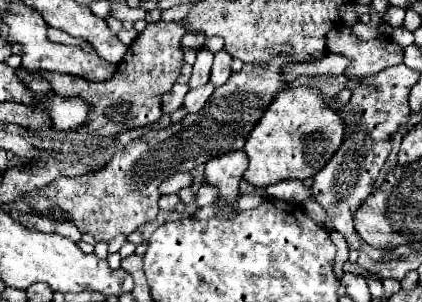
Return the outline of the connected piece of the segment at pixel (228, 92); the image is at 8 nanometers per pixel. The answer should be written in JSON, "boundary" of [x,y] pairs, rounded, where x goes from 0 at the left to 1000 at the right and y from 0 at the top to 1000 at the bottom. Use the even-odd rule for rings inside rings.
{"boundary":[[[652,185],[628,212],[576,212],[571,238],[547,245],[547,258],[505,305],[476,371],[443,377],[429,404],[405,411],[400,424],[358,430],[315,464],[230,576],[145,589],[88,636],[69,636],[69,649],[55,656],[92,702],[140,682],[164,702],[168,735],[192,768],[220,775],[225,795],[254,801],[273,788],[273,775],[310,775],[334,742],[367,728],[377,695],[372,623],[386,596],[415,570],[448,570],[509,517],[576,490],[585,450],[628,377],[647,318],[680,285],[671,272],[671,232],[699,205],[704,199],[685,185]]]}

